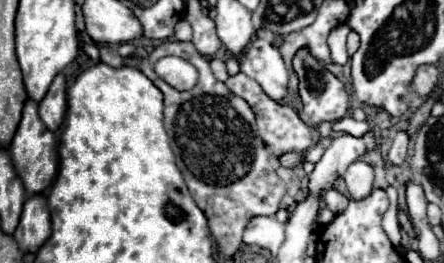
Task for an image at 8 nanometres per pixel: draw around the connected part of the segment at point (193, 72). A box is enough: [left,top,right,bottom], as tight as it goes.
[155,57,197,91]

